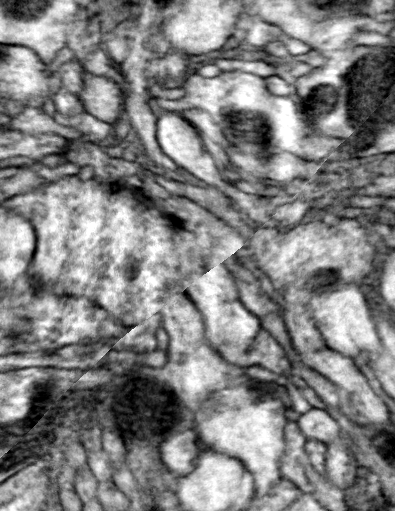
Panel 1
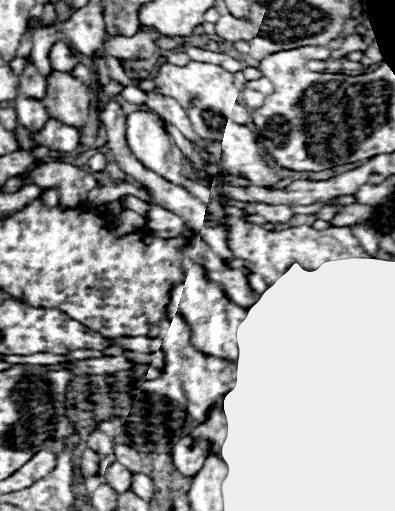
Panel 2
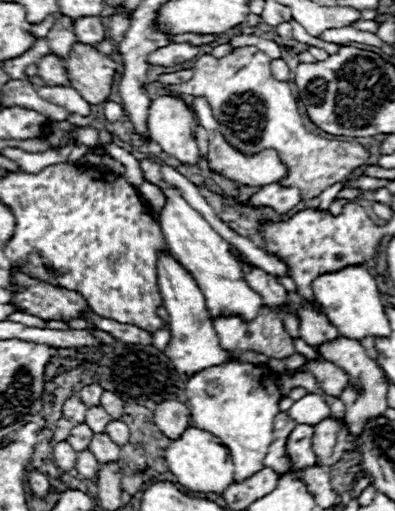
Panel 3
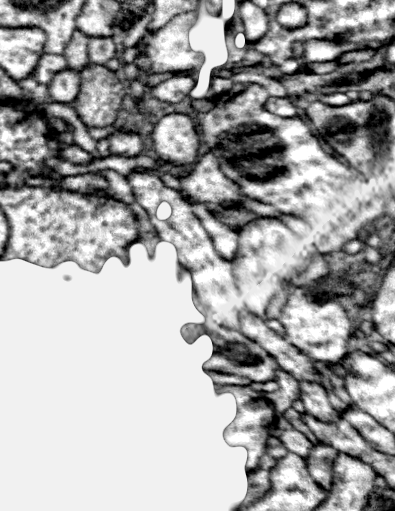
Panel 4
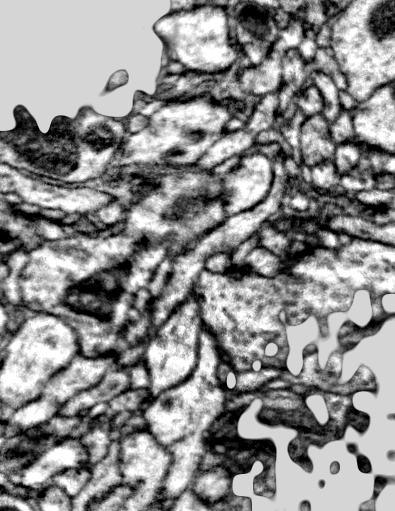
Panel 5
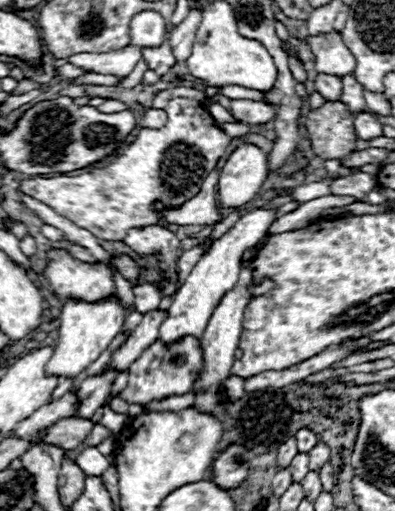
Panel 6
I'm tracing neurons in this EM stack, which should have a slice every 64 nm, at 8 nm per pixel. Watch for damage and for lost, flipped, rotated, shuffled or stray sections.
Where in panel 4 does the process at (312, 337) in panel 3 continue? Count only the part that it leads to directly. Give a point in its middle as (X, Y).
(316, 404)

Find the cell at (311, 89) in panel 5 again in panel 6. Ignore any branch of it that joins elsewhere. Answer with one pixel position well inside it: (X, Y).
(328, 85)

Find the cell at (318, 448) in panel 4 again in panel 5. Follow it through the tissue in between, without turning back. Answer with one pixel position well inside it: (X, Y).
(55, 504)

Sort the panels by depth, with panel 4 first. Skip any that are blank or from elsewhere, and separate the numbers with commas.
4, 6, 3, 1, 2, 5

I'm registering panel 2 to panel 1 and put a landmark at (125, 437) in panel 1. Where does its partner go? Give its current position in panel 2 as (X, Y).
(135, 441)

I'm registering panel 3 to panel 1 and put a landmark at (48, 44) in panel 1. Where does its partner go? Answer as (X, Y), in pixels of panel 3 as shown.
(41, 5)

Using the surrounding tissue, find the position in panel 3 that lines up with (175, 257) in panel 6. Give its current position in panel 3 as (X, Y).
(243, 224)

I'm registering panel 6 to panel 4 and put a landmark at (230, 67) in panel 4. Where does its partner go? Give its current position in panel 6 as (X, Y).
(202, 83)

